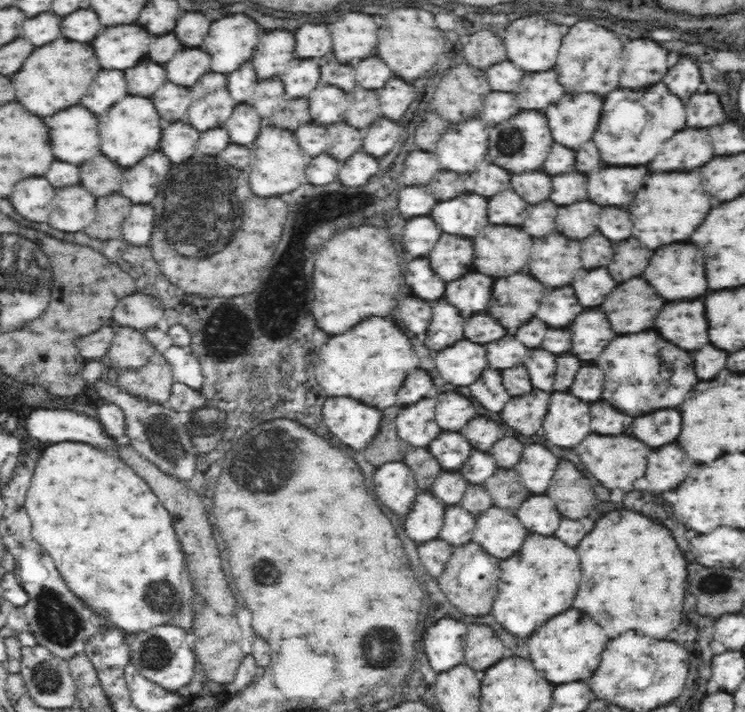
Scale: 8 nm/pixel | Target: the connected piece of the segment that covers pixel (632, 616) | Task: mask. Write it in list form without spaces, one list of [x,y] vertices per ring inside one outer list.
[[[632,510],[608,512],[600,518],[590,534],[576,546],[582,566],[582,584],[574,600],[574,608],[588,612],[600,626],[608,632],[610,638],[624,634],[626,630],[636,630],[650,638],[666,638],[670,630],[676,630],[682,614],[682,600],[686,594],[686,560],[678,550],[672,534],[652,522],[646,516],[640,516]]]

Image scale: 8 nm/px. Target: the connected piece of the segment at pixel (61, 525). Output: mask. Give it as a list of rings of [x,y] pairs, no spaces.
[[[60,441],[51,443],[52,446],[44,448],[38,462],[36,462],[36,470],[32,474],[32,480],[29,480],[28,490],[24,499],[25,512],[30,520],[30,532],[32,538],[36,542],[40,542],[54,558],[62,578],[66,580],[68,588],[86,602],[86,606],[90,606],[92,610],[100,612],[102,616],[110,616],[110,625],[120,627],[128,636],[134,633],[140,633],[160,624],[166,624],[170,620],[169,616],[176,614],[174,610],[184,602],[187,596],[184,596],[182,590],[182,576],[180,576],[180,564],[184,558],[184,552],[180,548],[176,530],[172,528],[172,520],[166,512],[166,508],[156,500],[154,492],[148,488],[148,484],[144,480],[140,480],[140,476],[134,474],[132,468],[120,459],[116,454],[102,448],[95,448],[94,445],[86,443],[86,441]]]

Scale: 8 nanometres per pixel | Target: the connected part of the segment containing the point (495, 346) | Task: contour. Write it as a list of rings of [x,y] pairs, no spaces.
[[[510,334],[502,336],[496,342],[484,344],[484,346],[486,346],[486,352],[488,352],[490,368],[496,368],[496,370],[518,366],[518,364],[524,362],[524,358],[528,354],[528,348]]]

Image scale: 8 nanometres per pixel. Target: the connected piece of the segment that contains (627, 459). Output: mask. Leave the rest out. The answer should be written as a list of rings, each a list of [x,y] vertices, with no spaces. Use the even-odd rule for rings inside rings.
[[[590,434],[586,436],[578,446],[576,452],[584,464],[584,468],[602,482],[602,486],[614,490],[620,488],[624,492],[634,490],[634,482],[644,476],[646,472],[646,462],[648,462],[648,452],[650,448],[636,440],[634,436],[600,436],[600,434]]]

